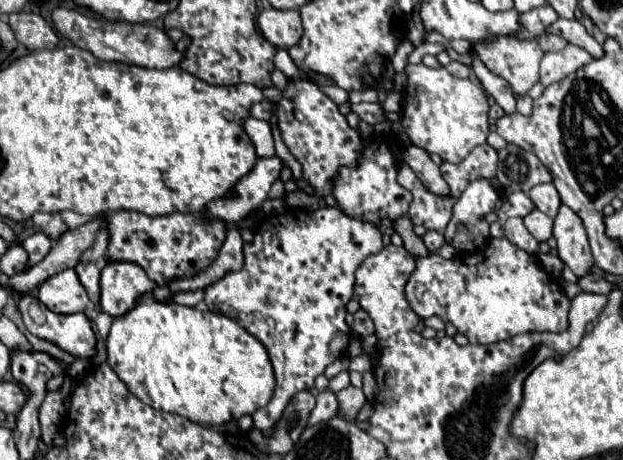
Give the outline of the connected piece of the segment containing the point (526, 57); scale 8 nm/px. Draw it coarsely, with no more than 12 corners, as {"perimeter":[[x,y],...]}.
{"perimeter":[[515,36],[475,42],[489,70],[515,94],[539,82],[543,50]]}

